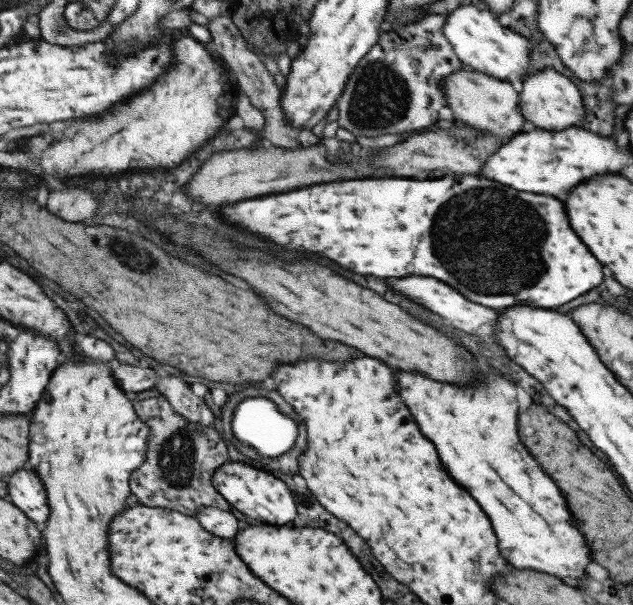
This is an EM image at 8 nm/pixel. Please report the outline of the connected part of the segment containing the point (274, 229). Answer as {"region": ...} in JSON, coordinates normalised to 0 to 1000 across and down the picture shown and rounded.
{"region":[[[705,284],[697,293],[671,294],[667,298],[638,294],[635,291],[616,291],[610,294],[575,294],[562,298],[547,298],[521,302],[506,302],[493,307],[483,307],[477,312],[464,314],[464,317],[452,317],[452,321],[433,321],[433,324],[417,324],[417,327],[401,327],[401,331],[389,331],[379,334],[367,344],[354,344],[354,357],[370,367],[370,370],[382,370],[389,377],[395,377],[398,383],[408,383],[420,393],[430,393],[436,403],[452,407],[452,410],[468,410],[483,417],[502,417],[509,423],[518,423],[531,433],[537,433],[540,440],[547,440],[550,446],[559,446],[566,453],[591,453],[591,456],[603,456],[603,460],[641,460],[641,456],[670,456],[686,458],[698,466],[706,466],[714,476],[727,481],[727,486],[738,488],[746,499],[757,499],[760,504],[777,507],[779,511],[801,509],[803,506],[844,506],[844,509],[872,509],[872,506],[885,506],[894,502],[907,493],[913,493],[916,486],[935,479],[938,473],[948,469],[951,463],[951,440],[948,433],[942,433],[942,426],[929,417],[929,410],[916,400],[916,393],[900,380],[894,360],[891,360],[891,347],[885,340],[885,334],[872,324],[856,324],[856,321],[828,321],[828,317],[815,317],[809,311],[796,311],[777,298],[768,294],[755,294],[747,288],[724,288]]]}

